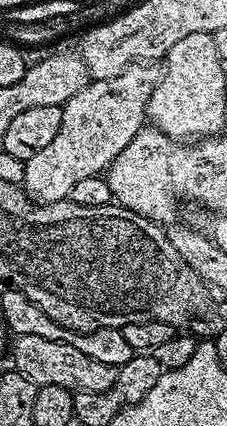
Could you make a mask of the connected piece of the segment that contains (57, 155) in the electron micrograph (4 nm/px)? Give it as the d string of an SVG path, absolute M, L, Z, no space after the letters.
M141 62L139 64L133 64L131 68L128 68L121 74L121 76L115 76L114 78L106 78L105 80L92 80L86 85L78 94L74 94L74 98L70 98L62 106L62 127L58 129L58 135L50 141L49 144L42 150L38 150L38 154L34 154L34 158L24 161L24 183L22 185L25 192L28 193L30 199L37 204L53 204L59 200L69 199L74 190L74 186L78 186L78 182L82 182L82 178L90 178L91 176L101 175L111 164L114 162L114 158L118 158L118 154L122 154L122 150L126 150L126 146L130 146L130 142L133 138L140 133L140 129L145 127L146 117L148 114L148 103L150 98L154 94L156 89L156 83L160 80L160 72L157 71L151 63Z

